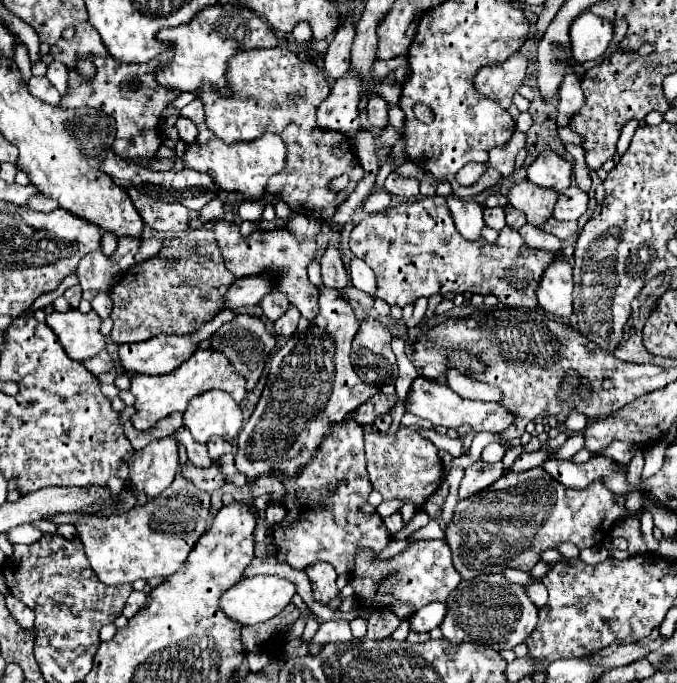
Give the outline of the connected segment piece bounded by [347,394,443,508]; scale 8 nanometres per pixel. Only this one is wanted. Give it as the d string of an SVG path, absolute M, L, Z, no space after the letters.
M375 394L371 396L361 408L351 412L347 420L357 422L363 428L365 438L365 458L367 458L367 472L371 478L373 488L383 496L383 500L403 500L407 504L413 504L415 508L423 506L425 500L437 492L443 480L443 464L437 456L437 448L429 438L423 438L419 434L421 426L403 426L399 424L399 430L395 434L377 434L373 432L373 422L377 416L391 414L395 402L399 398L395 394Z

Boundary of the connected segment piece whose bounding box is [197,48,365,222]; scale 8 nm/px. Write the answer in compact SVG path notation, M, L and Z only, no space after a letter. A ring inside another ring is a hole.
M265 48L243 50L233 56L225 76L231 98L221 96L213 84L201 84L197 88L197 98L205 106L207 128L225 142L253 140L263 132L281 136L287 148L285 168L277 176L269 178L265 192L285 200L297 214L331 222L339 204L349 198L357 182L365 176L365 170L353 154L347 136L337 132L321 132L321 128L315 124L315 110L331 90L329 82L325 80L325 72L315 68L311 62L299 60L287 48ZM341 174L349 176L349 184L347 188L335 192L329 188L329 182Z

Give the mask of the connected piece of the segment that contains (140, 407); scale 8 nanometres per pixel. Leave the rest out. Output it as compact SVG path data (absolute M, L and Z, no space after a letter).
M197 350L185 364L181 364L177 370L165 374L165 376L131 376L131 388L129 392L135 396L135 414L131 416L131 424L137 430L149 430L155 426L157 420L173 414L183 412L193 396L199 396L207 390L223 390L233 396L233 400L239 404L245 400L245 378L237 376L233 372L233 366L227 364L225 356L213 350Z

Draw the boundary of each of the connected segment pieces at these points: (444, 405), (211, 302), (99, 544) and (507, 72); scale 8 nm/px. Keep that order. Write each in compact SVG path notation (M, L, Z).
M417 378L411 386L413 386L413 404L409 404L409 412L419 416L419 418L423 418L423 420L429 420L435 426L443 426L443 428L449 428L449 430L457 430L461 426L469 426L473 432L501 434L515 420L513 412L509 412L499 402L467 400L467 398L461 398L457 392L453 392L449 386L433 384L431 380L425 380L425 378Z
M209 232L209 246L197 244L183 258L151 258L135 264L109 294L113 300L111 320L115 322L111 338L117 344L127 344L159 334L191 334L221 310L223 294L233 282L235 278L221 260L213 232Z
M179 474L157 500L149 500L145 506L135 506L127 514L107 520L81 520L75 516L73 524L81 534L85 556L95 576L105 586L119 586L125 582L133 584L137 578L167 578L177 572L187 560L193 544L203 536L209 510L209 494L197 490Z
M521 52L511 54L503 64L485 66L475 76L475 88L497 100L503 108L511 106L513 94L519 90L527 74L527 58Z

